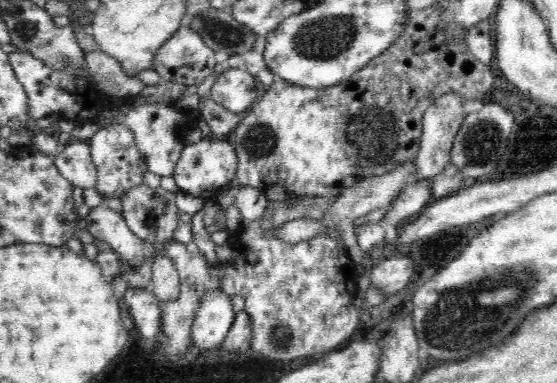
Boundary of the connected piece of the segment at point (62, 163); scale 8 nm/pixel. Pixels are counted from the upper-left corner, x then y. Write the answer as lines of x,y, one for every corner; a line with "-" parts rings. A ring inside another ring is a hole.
87,140
69,142
54,158
59,173
81,189
96,187
98,172

